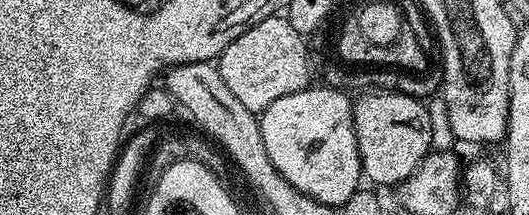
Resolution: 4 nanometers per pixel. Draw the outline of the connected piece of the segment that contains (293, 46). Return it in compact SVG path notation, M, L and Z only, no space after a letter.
M273 16L254 24L244 30L238 40L234 40L218 59L218 69L222 80L226 80L226 88L238 96L238 101L246 104L253 112L262 112L274 104L274 100L282 100L282 96L290 96L299 90L307 90L310 85L310 71L308 69L308 46L305 35L294 32L287 17Z

